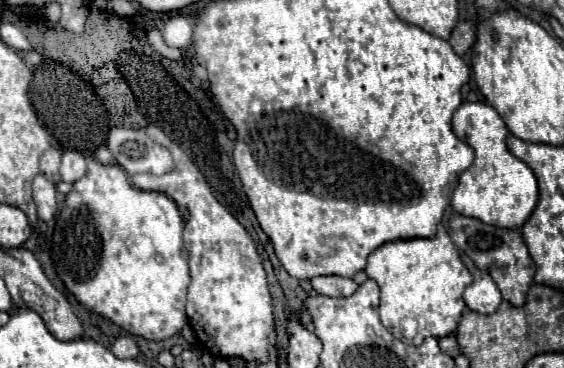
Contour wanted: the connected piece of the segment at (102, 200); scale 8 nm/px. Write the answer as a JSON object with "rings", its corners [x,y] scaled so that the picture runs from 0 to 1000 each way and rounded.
{"rings":[[[156,448],[156,470],[131,497],[99,595],[89,698],[113,780],[156,845],[195,867],[230,910],[291,927],[330,883],[326,829],[337,747],[323,682],[323,622],[326,601],[319,573],[298,530],[234,508],[213,448]]]}

